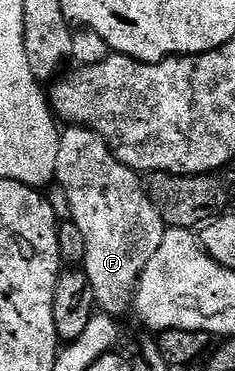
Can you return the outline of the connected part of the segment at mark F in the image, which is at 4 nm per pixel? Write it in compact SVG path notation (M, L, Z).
M70 127L61 134L54 175L57 184L62 185L67 192L68 203L71 205L70 221L80 229L80 234L84 235L84 272L92 283L97 308L106 315L119 315L118 313L124 312L125 309L127 312L134 303L138 276L142 274L144 267L148 267L168 228L162 222L160 211L156 211L152 203L149 188L137 171L129 169L116 159L116 155L99 133L85 127Z

